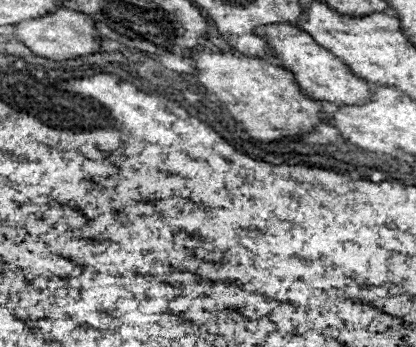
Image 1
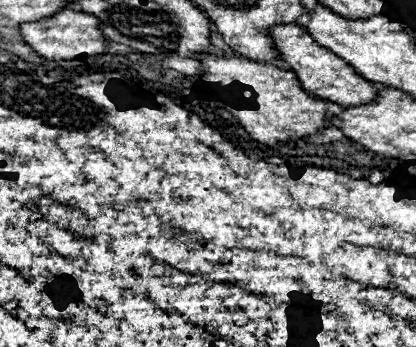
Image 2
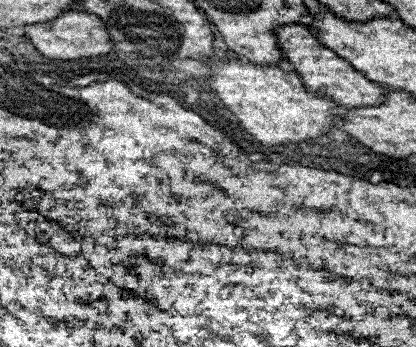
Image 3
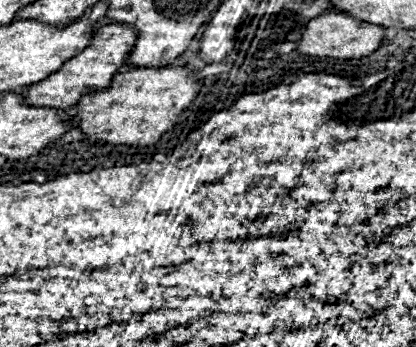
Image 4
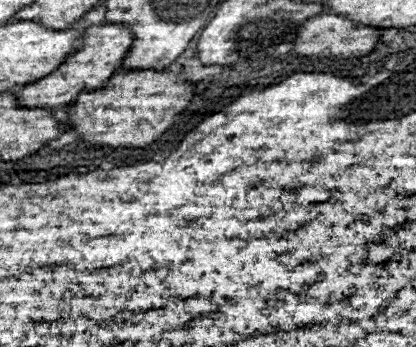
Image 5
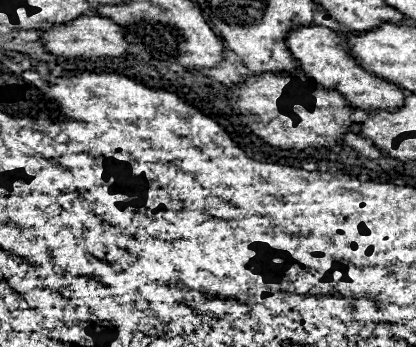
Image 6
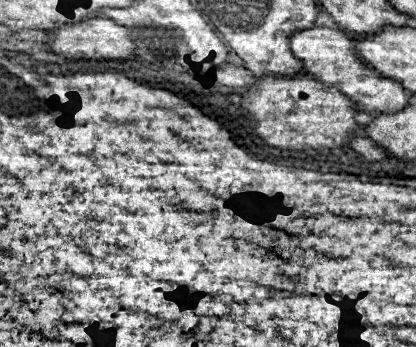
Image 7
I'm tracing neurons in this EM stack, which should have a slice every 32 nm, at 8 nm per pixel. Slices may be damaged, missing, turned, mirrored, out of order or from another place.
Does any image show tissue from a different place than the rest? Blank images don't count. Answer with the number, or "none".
none

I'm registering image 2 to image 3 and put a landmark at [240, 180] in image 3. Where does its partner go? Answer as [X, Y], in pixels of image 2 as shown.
[240, 180]

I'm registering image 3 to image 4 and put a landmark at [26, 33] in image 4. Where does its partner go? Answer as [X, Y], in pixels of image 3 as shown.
[389, 33]

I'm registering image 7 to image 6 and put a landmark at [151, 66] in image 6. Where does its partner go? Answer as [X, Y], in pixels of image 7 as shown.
[151, 66]

